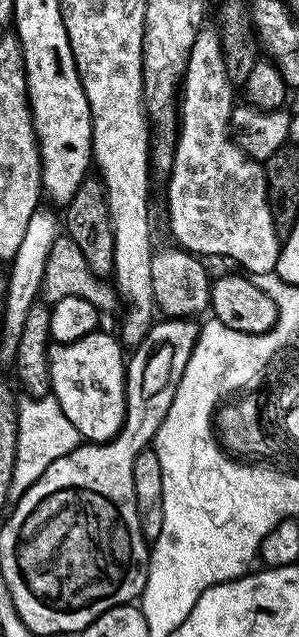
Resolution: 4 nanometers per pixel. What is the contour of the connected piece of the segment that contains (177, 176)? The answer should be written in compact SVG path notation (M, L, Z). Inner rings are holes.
M203 29L191 45L185 77L179 92L179 130L175 157L167 172L169 184L165 187L165 207L173 218L173 235L176 246L194 253L222 251L229 259L238 263L250 276L261 277L276 272L277 258L282 240L271 221L271 209L267 201L265 169L239 146L231 134L229 119L233 116L234 84L229 82L227 69L223 65L221 37L216 30Z

